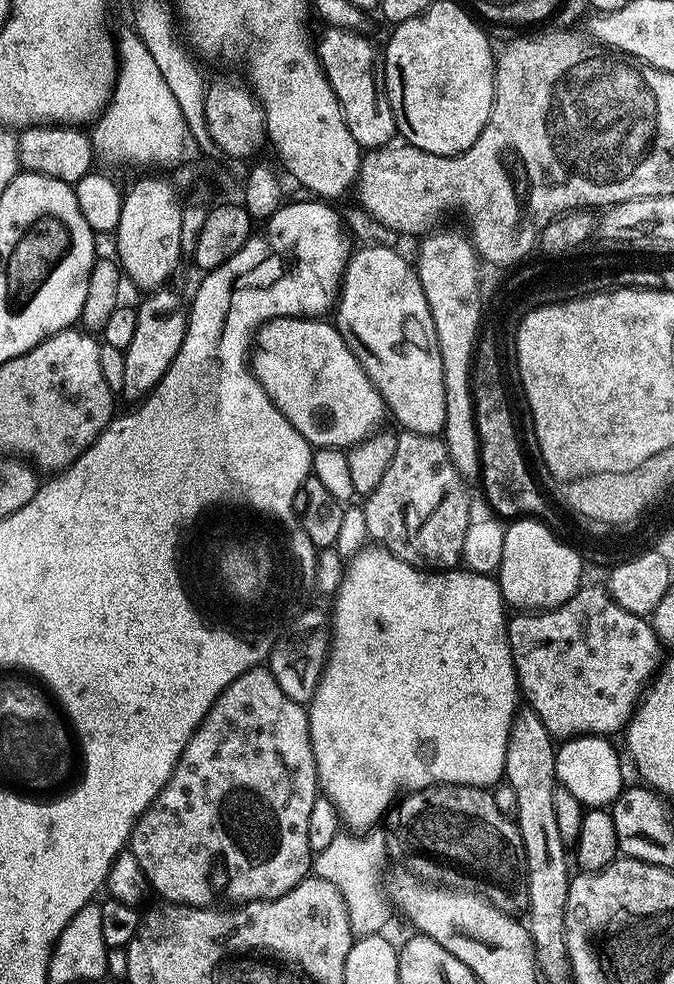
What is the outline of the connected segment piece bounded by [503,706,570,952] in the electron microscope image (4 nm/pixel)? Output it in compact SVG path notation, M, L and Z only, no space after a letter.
M527 706L521 707L511 718L511 724L508 727L508 745L506 746L506 758L504 759L503 779L508 780L508 784L512 787L512 796L516 799L516 812L514 811L514 819L516 827L520 829L520 837L522 838L522 846L526 854L528 889L530 890L530 898L528 900L528 910L526 913L526 927L528 933L532 936L533 943L537 949L544 949L548 952L560 950L564 945L564 911L566 910L566 898L568 897L568 882L570 879L570 871L568 872L568 860L570 864L570 856L566 851L566 845L561 835L558 834L558 818L554 815L554 790L558 787L558 748L554 743L554 737L546 730L546 726L542 726L542 718L538 718L538 714L532 708Z

